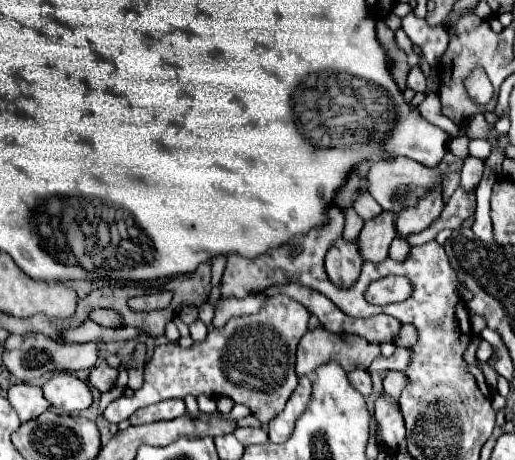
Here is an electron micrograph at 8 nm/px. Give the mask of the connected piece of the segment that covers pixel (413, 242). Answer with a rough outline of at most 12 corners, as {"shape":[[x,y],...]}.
{"shape":[[458,188],[438,220],[404,240],[426,244],[444,230],[456,230],[476,210],[476,196]]}

